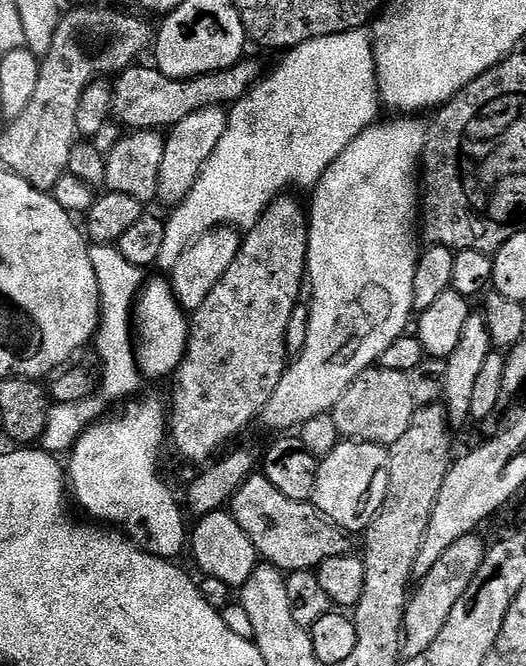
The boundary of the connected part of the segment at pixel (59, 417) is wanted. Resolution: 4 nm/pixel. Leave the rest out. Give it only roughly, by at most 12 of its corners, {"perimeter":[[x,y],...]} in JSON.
{"perimeter":[[114,246],[89,247],[100,291],[98,383],[53,403],[38,444],[71,453],[105,415],[141,391],[130,321],[145,269]]}

